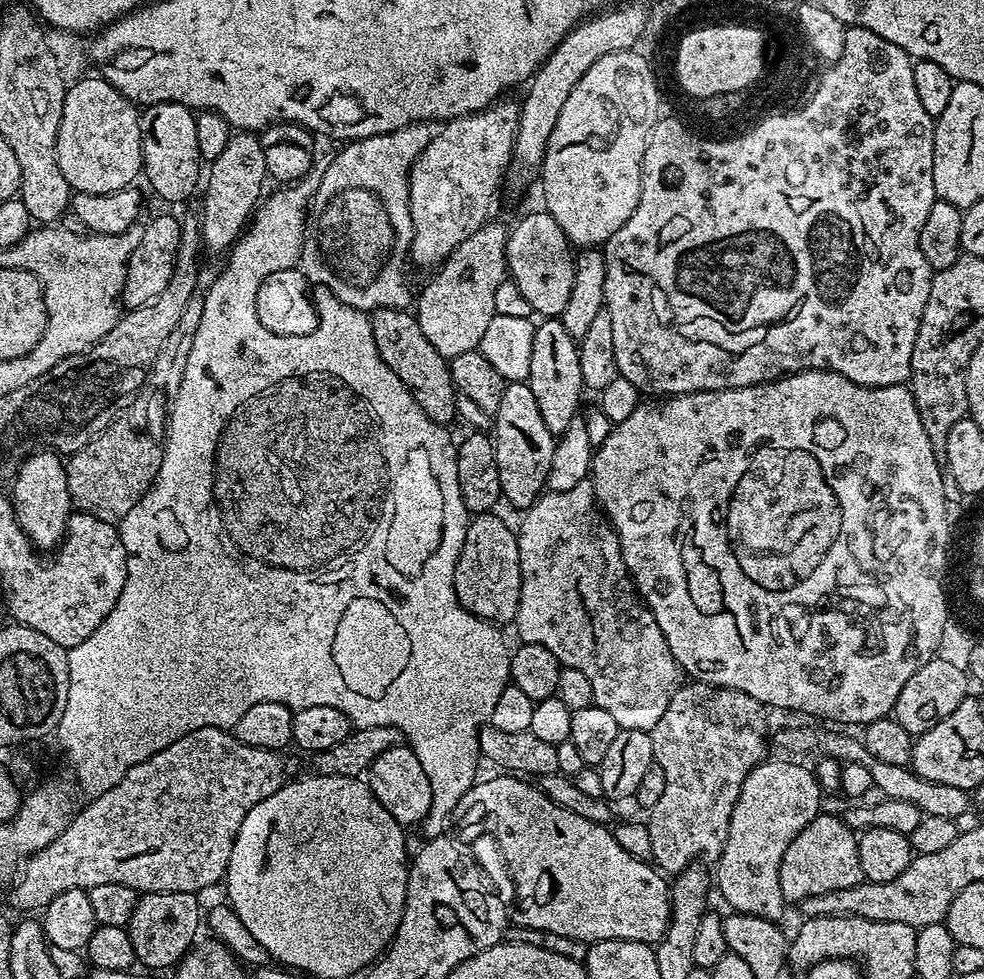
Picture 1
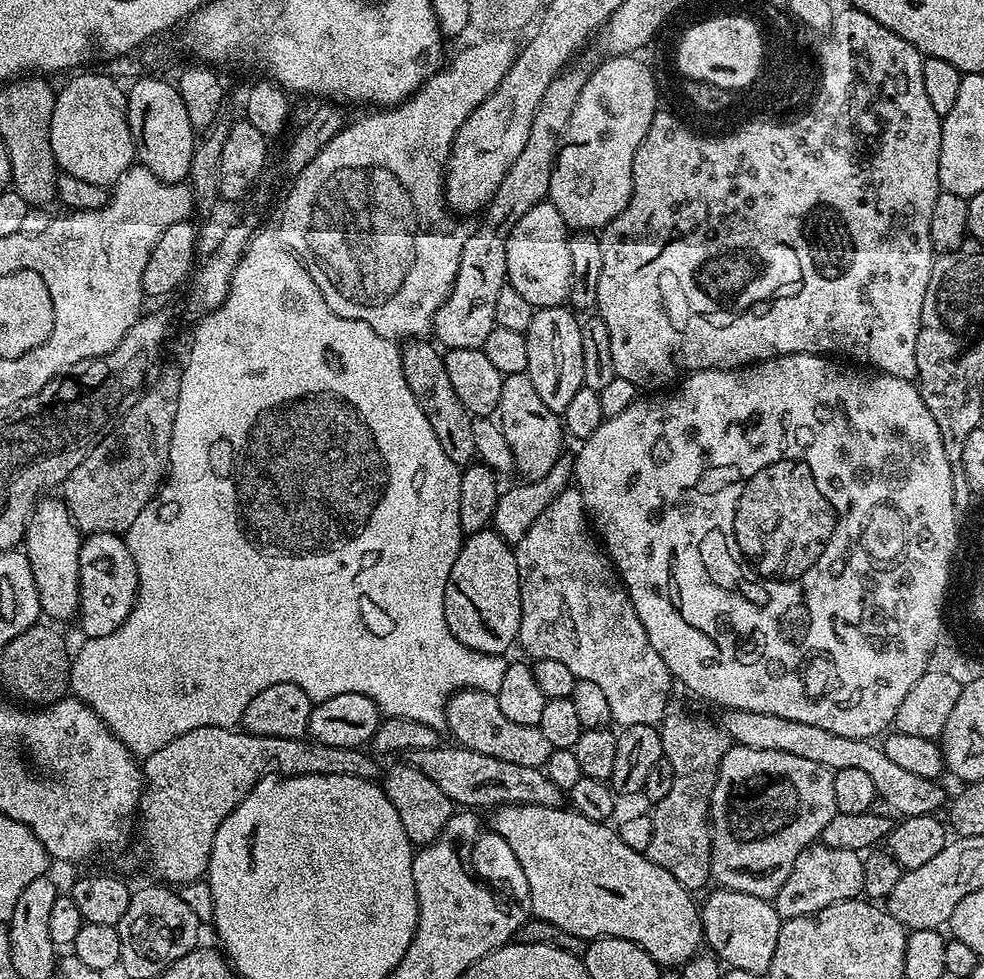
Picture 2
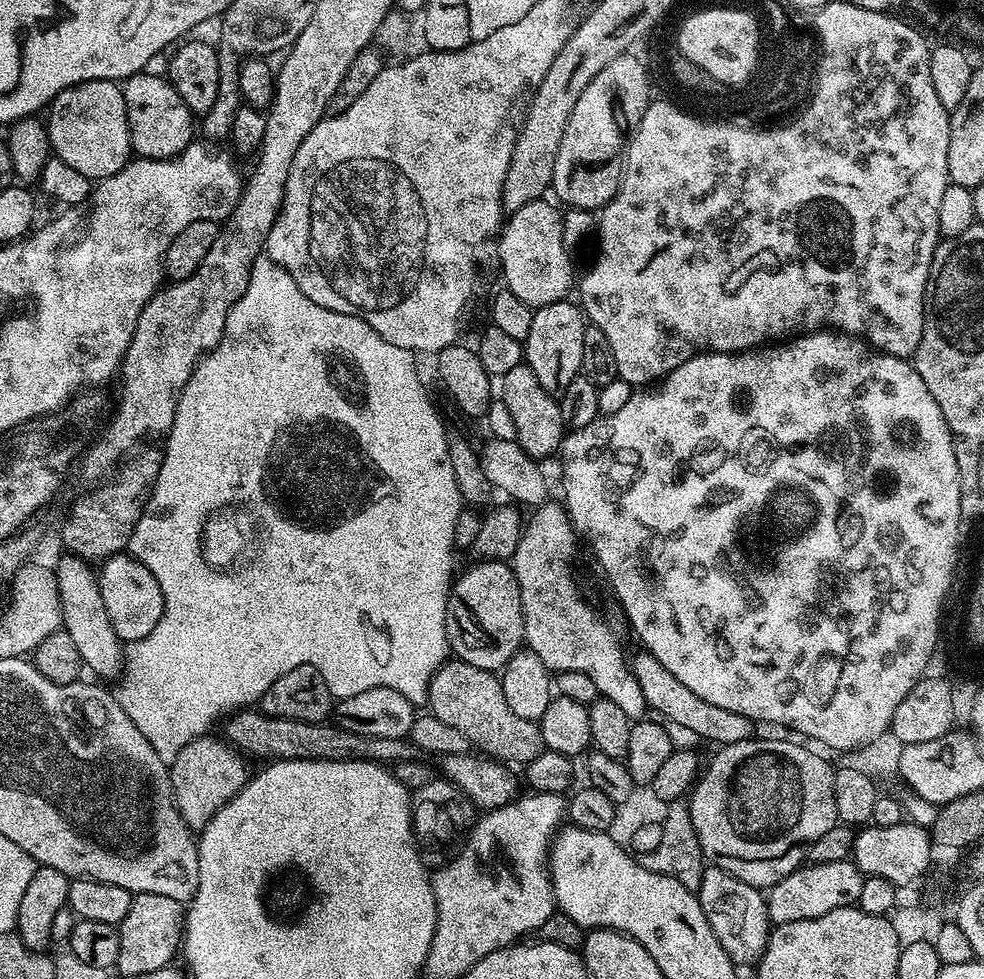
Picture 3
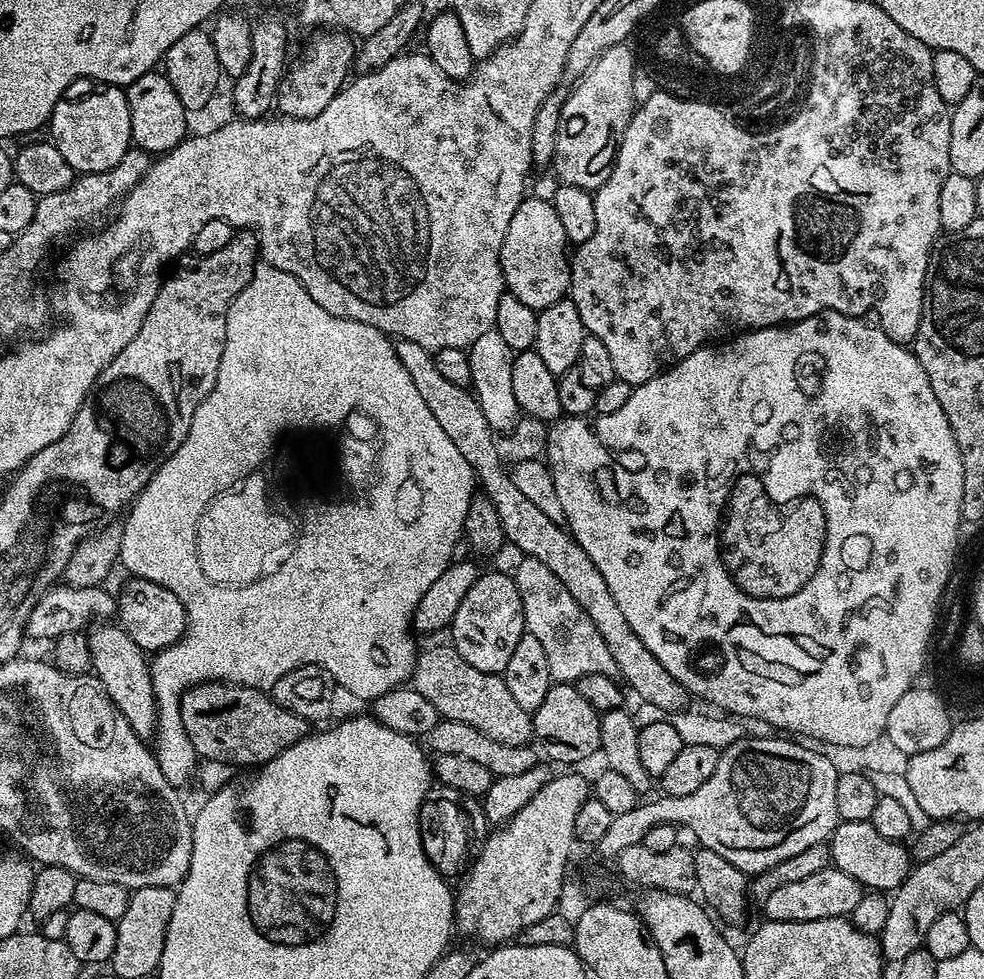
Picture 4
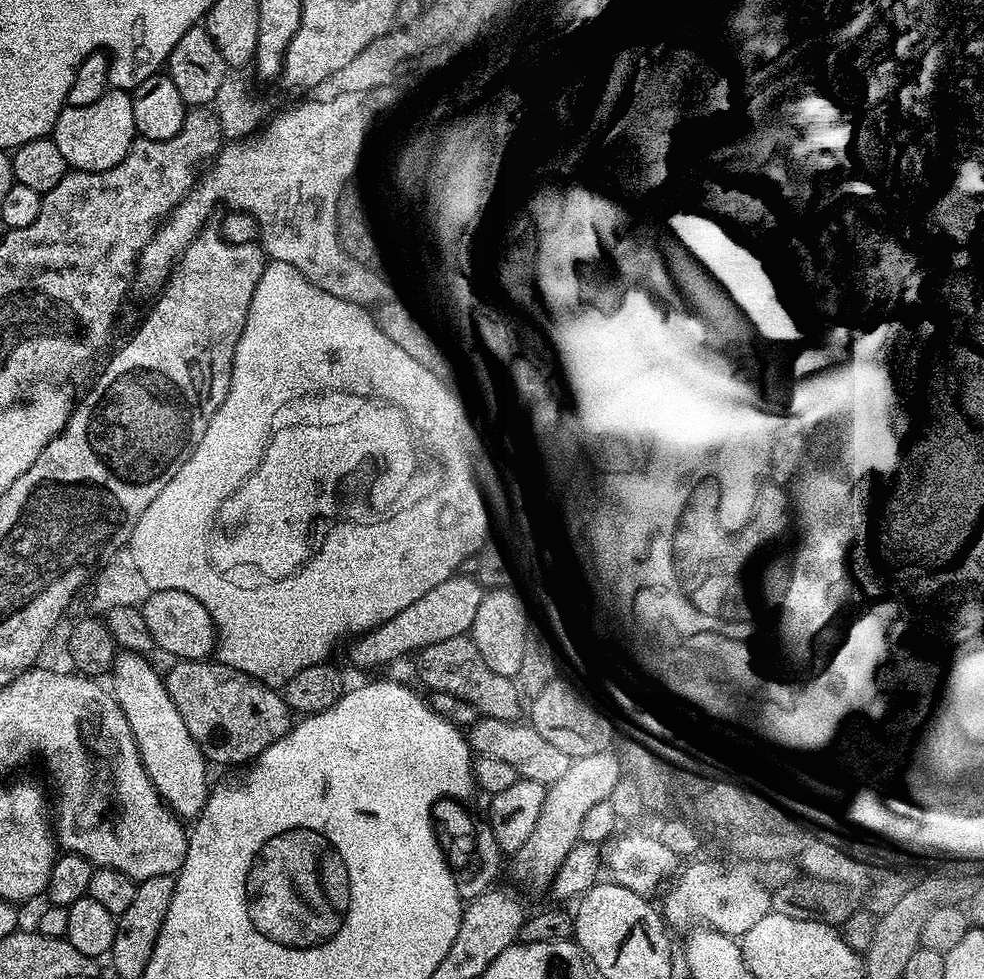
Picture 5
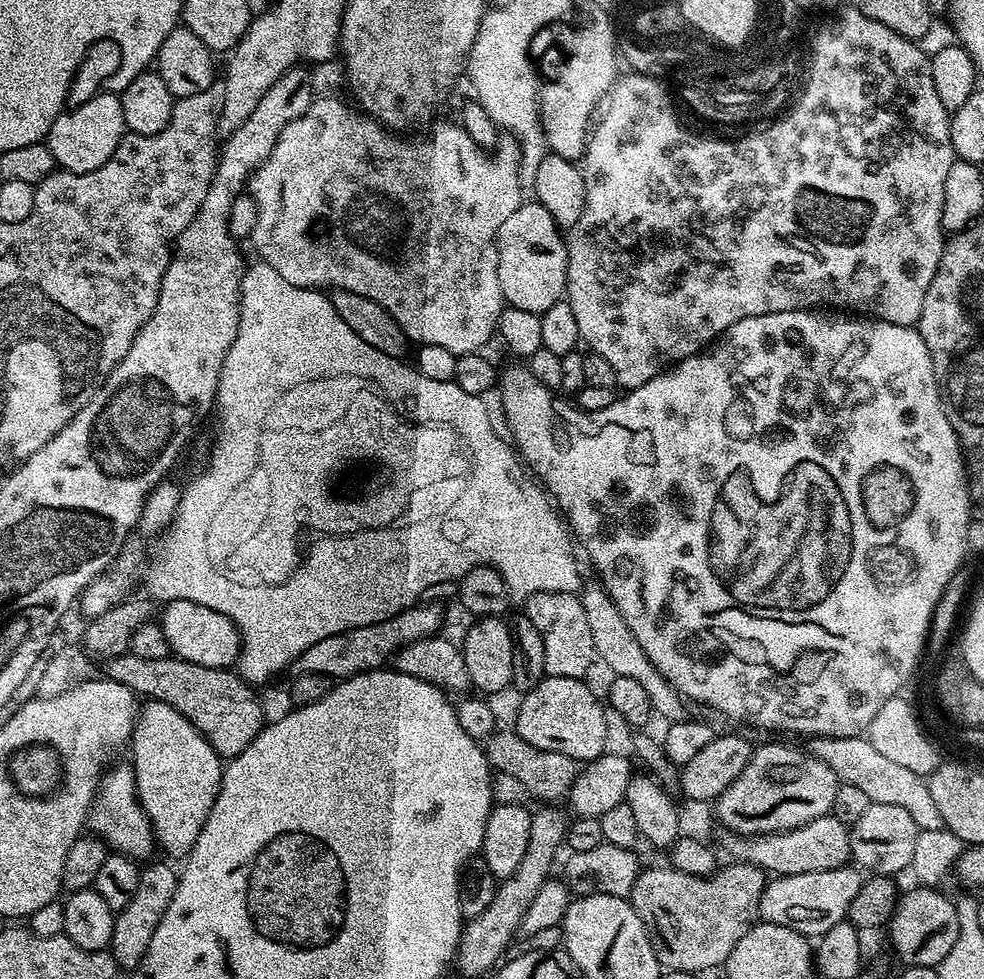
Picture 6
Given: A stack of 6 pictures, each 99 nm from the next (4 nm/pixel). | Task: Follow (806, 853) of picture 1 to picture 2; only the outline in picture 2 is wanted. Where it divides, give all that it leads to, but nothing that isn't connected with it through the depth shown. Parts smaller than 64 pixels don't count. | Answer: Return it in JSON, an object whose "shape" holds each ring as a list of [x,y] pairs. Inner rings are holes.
{"shape":[[[813,842],[798,854],[794,862],[794,870],[790,870],[790,878],[782,882],[782,890],[778,890],[774,901],[777,914],[784,920],[799,916],[814,916],[818,910],[826,910],[826,906],[834,906],[834,902],[857,899],[864,890],[864,856],[854,850],[826,846],[823,842]]]}

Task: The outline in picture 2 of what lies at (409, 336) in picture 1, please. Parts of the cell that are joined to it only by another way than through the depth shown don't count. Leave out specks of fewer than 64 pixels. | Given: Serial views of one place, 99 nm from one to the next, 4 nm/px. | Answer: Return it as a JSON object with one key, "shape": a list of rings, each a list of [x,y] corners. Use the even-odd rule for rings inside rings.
{"shape":[[[414,338],[407,341],[401,349],[403,358],[403,370],[406,374],[407,385],[415,394],[416,401],[426,415],[430,426],[434,426],[434,434],[438,442],[442,442],[442,450],[446,450],[446,458],[458,466],[467,466],[477,459],[473,427],[473,417],[465,410],[465,406],[459,401],[450,378],[447,377],[446,366],[441,351],[438,351],[422,338]]]}

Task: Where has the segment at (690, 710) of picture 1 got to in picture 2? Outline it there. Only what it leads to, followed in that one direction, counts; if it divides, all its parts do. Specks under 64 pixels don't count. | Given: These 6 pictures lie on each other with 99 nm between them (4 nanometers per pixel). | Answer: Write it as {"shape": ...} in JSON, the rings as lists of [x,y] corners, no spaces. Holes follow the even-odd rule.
{"shape":[[[673,711],[665,715],[659,725],[660,737],[662,738],[662,750],[664,759],[670,762],[674,770],[674,786],[670,786],[670,794],[666,798],[655,801],[654,810],[650,815],[654,822],[654,838],[650,838],[650,846],[647,857],[658,866],[662,866],[689,892],[696,894],[707,880],[713,879],[712,874],[712,826],[710,823],[710,805],[712,803],[712,787],[716,785],[718,765],[722,755],[722,747],[716,741],[718,728],[711,724],[704,716],[687,716],[684,712]]]}

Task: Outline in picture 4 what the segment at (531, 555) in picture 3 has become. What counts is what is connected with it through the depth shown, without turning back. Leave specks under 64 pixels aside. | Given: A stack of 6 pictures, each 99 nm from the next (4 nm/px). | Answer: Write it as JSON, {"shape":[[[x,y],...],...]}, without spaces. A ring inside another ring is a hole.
{"shape":[[[531,558],[521,561],[514,571],[514,579],[522,598],[524,627],[538,638],[542,651],[546,653],[546,662],[550,662],[553,681],[575,682],[586,674],[601,671],[608,655],[606,642],[602,642],[590,618],[586,618],[582,606],[570,598],[566,586],[562,586],[562,582],[558,582],[558,578],[542,566],[542,562]]]}

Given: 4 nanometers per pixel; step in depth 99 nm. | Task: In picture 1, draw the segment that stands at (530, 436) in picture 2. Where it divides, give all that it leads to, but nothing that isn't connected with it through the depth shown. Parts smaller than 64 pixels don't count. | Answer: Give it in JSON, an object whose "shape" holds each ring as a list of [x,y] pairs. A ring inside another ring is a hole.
{"shape":[[[509,381],[502,394],[501,405],[494,417],[494,443],[497,469],[501,478],[501,497],[519,510],[527,510],[545,491],[550,474],[550,458],[554,458],[557,437],[542,422],[538,402],[525,381]]]}

